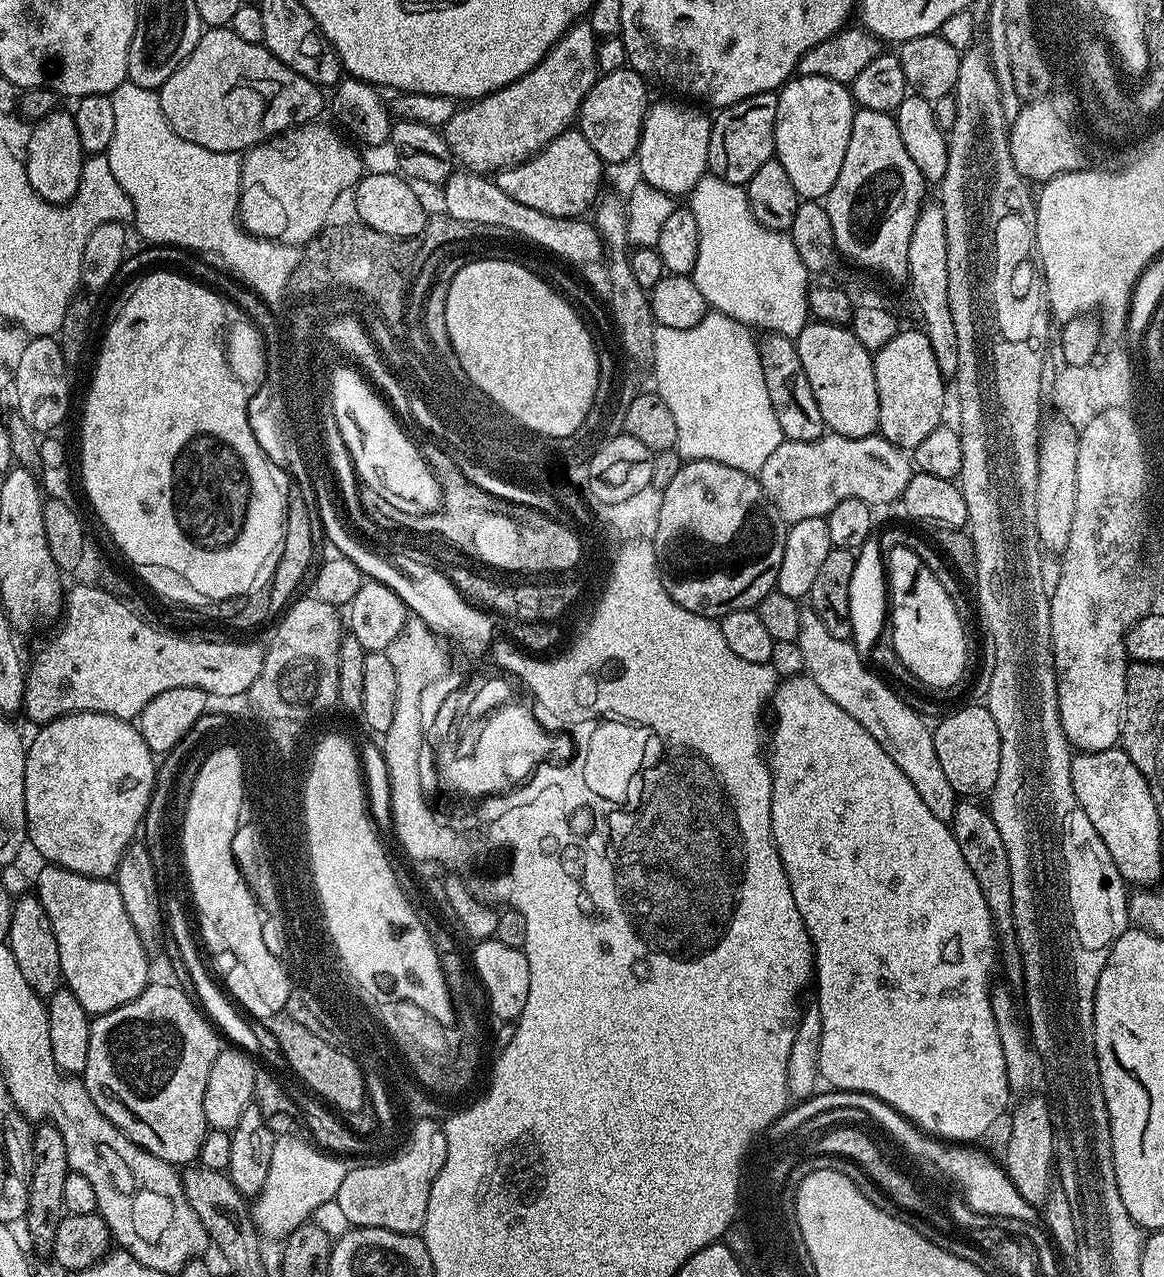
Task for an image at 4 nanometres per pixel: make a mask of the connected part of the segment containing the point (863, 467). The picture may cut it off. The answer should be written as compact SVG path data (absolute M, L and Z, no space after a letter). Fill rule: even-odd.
M825 434L810 442L785 438L766 458L758 479L772 503L779 508L785 521L827 517L838 502L858 498L873 506L892 504L901 499L914 474L914 464L903 451L877 434L866 438L846 438Z

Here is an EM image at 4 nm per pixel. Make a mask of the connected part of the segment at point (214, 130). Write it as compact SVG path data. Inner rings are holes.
M228 26L201 31L198 46L158 91L162 114L174 134L215 152L244 154L299 125L313 123L326 108L321 85L290 70L263 44L238 38Z

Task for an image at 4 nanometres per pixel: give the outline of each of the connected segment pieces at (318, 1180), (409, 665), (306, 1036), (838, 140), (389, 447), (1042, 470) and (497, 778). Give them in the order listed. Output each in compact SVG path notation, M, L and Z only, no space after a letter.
M281 1136L274 1146L274 1154L270 1154L270 1174L266 1174L266 1182L250 1208L252 1221L265 1237L283 1238L299 1224L311 1221L318 1206L336 1199L339 1186L350 1169L348 1164L335 1160L335 1155L306 1141L304 1138Z
M409 615L401 633L394 638L387 648L390 663L394 666L394 674L398 674L398 699L395 702L394 719L390 730L384 733L384 760L390 776L390 808L395 820L394 828L407 856L414 854L419 859L431 862L440 856L420 856L424 852L424 836L432 832L436 822L428 814L424 803L422 781L422 764L417 757L417 748L423 736L424 723L421 720L422 692L427 683L444 680L449 675L448 652L443 648L441 637L422 622L422 618Z
M283 1012L278 1014L266 1014L266 1018L258 1021L260 1028L265 1028L272 1035L274 1043L280 1047L283 1062L291 1062L293 1069L296 1069L312 1087L324 1092L328 1099L334 1100L341 1107L357 1108L360 1105L361 1086L360 1076L356 1068L353 1068L351 1060L344 1059L339 1052L333 1052L327 1044L321 1044L320 1040L312 1036L288 1018Z
M801 76L783 85L778 92L778 118L776 119L776 151L775 159L790 174L790 182L794 182L794 190L798 190L801 201L823 201L830 194L834 182L838 182L838 174L842 171L842 158L846 158L846 146L850 146L850 130L854 122L854 114L858 111L852 93L845 85L821 76Z
M352 366L345 372L336 372L334 409L334 416L340 416L344 440L348 440L346 450L359 483L370 490L378 490L378 494L382 494L390 506L398 506L398 510L406 510L406 514L427 516L429 512L437 511L442 504L442 489L430 466L422 458L417 441L412 441L404 433L405 425L385 403L381 393L368 380L362 384L356 380L359 373Z
M1054 418L1049 424L1047 421L1040 434L1038 454L1040 489L1036 495L1036 519L1040 521L1041 545L1049 553L1063 554L1070 542L1070 530L1074 526L1074 510L1078 502L1077 439L1077 429L1072 428L1061 418Z
M525 708L504 709L488 723L488 728L477 732L476 737L478 746L473 748L472 755L455 761L448 772L449 779L464 792L496 792L496 788L505 788L512 780L524 776L524 772L528 772L536 760L544 760L544 756L568 756L568 740L540 732L540 724L528 716Z

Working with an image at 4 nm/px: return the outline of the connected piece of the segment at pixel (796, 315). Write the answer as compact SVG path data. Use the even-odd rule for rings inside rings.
M711 174L703 176L696 189L691 192L690 207L694 218L698 218L700 239L700 253L690 275L698 290L702 290L702 298L706 298L708 305L753 330L778 332L793 338L802 334L802 330L810 322L810 273L802 258L798 258L798 250L791 235L762 226L762 222L758 222L758 218L754 218L750 210L747 191L741 185L731 184Z

